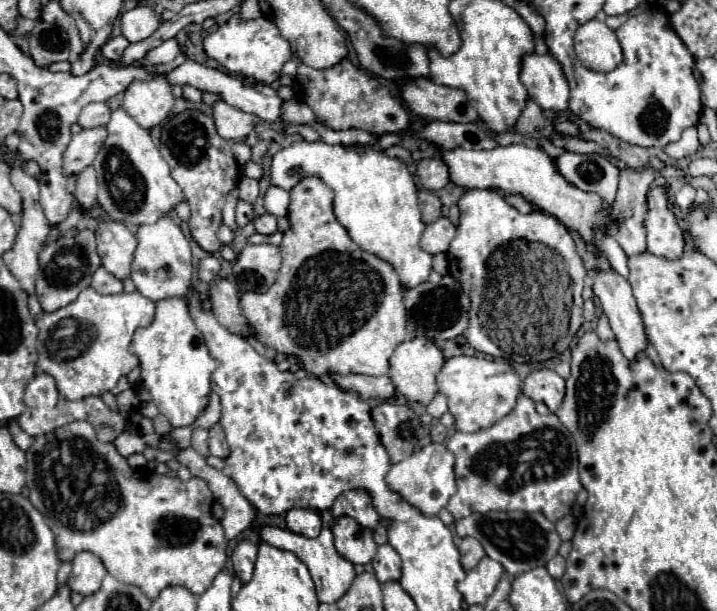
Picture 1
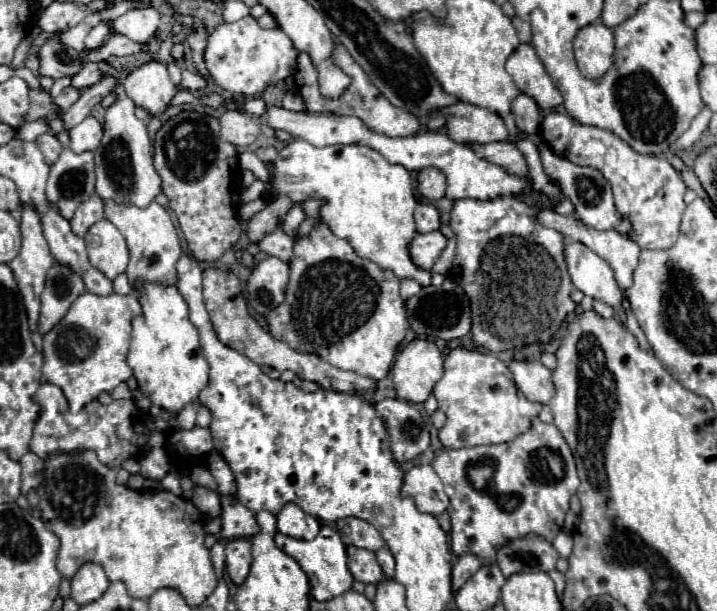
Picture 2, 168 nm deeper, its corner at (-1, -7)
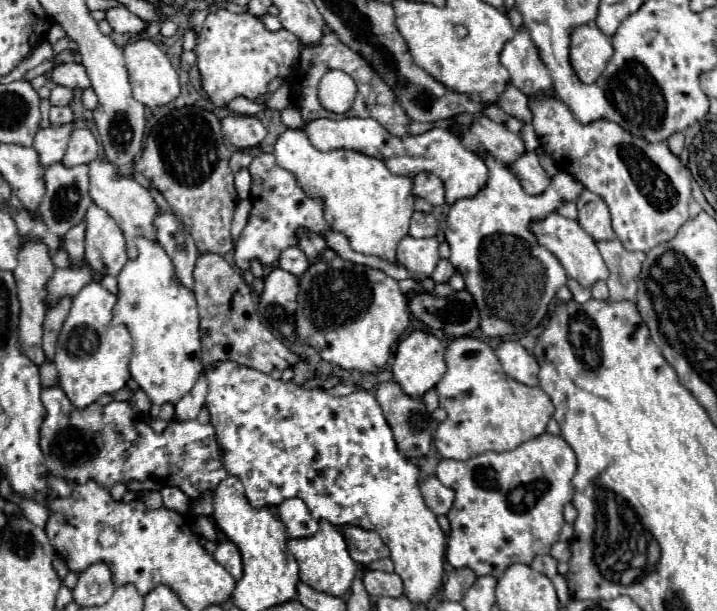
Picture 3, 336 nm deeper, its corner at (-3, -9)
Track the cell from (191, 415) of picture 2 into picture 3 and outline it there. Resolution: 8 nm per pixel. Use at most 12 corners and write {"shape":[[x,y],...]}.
{"shape":[[204,375],[176,405],[176,419],[196,419],[204,407],[208,381]]}

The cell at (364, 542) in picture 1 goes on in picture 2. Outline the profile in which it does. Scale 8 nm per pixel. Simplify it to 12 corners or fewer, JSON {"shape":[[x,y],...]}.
{"shape":[[348,545],[348,569],[362,583],[382,583],[372,551]]}

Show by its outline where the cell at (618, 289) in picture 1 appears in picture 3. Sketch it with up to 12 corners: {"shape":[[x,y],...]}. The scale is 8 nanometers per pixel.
{"shape":[[552,211],[530,231],[566,269],[592,287],[608,279],[594,239]]}

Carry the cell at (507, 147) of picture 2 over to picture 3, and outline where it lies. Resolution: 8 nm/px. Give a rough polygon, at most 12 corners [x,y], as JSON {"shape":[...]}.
{"shape":[[524,153],[510,171],[528,195],[550,185],[536,153]]}

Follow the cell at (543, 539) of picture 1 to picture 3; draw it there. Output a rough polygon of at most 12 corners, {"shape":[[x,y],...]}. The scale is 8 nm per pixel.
{"shape":[[538,555],[532,569],[546,577],[556,575],[558,561],[550,555]]}

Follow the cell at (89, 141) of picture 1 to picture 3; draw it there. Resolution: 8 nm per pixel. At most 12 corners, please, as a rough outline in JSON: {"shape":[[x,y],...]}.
{"shape":[[88,165],[46,169],[34,213],[14,215],[22,245],[52,255],[92,203]]}

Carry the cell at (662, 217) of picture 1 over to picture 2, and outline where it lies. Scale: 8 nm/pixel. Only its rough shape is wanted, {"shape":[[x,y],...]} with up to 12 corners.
{"shape":[[550,111],[540,135],[596,167],[642,249],[670,249],[686,185],[612,131]]}

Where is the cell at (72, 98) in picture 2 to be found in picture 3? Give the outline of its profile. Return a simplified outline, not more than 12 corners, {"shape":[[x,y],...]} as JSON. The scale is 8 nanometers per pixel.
{"shape":[[70,107],[50,109],[50,127],[72,123]]}

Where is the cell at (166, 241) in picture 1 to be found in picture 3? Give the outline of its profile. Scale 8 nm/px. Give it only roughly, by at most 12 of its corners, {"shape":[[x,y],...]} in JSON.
{"shape":[[102,159],[90,161],[90,197],[108,211],[136,257],[156,239],[148,189]]}

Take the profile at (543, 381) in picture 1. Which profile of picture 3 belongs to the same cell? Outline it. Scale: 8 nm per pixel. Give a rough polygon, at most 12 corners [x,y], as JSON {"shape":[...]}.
{"shape":[[518,341],[494,353],[508,377],[538,385],[538,363]]}

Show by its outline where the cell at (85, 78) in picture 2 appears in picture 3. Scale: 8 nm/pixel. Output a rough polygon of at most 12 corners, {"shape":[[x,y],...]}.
{"shape":[[56,85],[50,93],[52,105],[68,105],[72,89]]}

